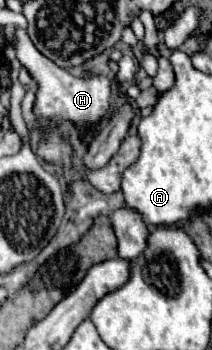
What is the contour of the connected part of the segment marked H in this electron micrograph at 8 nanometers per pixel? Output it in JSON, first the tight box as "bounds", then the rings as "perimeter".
{"bounds":[16,30,110,126],"perimeter":[[[26,30],[16,32],[16,56],[24,68],[28,68],[34,82],[40,86],[36,92],[36,104],[34,114],[38,118],[54,118],[60,120],[72,120],[78,126],[92,126],[96,124],[106,112],[110,104],[110,80],[106,76],[88,76],[88,78],[76,78],[68,70],[56,66],[52,60],[48,60],[44,54],[36,50],[32,40],[28,38]]]}

